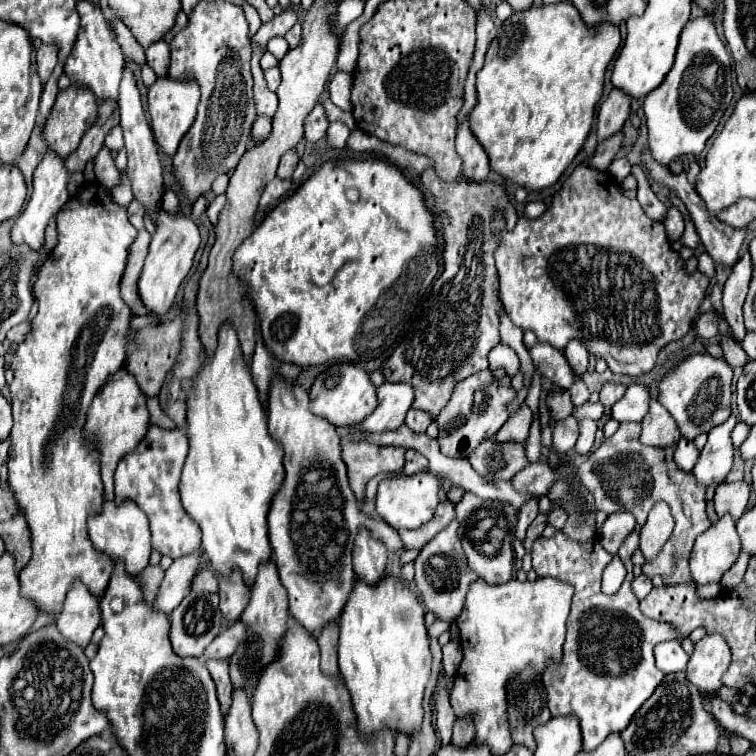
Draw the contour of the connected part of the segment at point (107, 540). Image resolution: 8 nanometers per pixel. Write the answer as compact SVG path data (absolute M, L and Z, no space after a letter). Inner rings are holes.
M103 499L101 509L97 513L89 515L87 525L89 525L89 537L95 545L95 549L109 555L115 561L123 559L127 573L139 575L147 567L149 555L151 555L149 521L145 519L145 513L141 513L141 509L137 509L137 505L133 501L115 503L115 501Z

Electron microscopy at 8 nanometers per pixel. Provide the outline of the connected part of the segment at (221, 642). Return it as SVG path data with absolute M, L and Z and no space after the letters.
M235 621L225 633L221 633L219 637L215 637L215 641L205 651L205 659L231 657L237 651L237 647L241 645L241 641L245 639L247 631L249 631L249 627L243 621Z

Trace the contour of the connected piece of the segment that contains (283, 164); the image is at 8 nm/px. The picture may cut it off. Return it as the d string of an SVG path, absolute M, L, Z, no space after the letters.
M295 149L289 151L289 153L285 153L285 155L281 157L281 161L279 161L277 177L279 177L279 179L291 179L291 177L293 177L293 171L295 171L295 167L297 167L297 161L299 161L299 157L297 157L297 151L295 151Z

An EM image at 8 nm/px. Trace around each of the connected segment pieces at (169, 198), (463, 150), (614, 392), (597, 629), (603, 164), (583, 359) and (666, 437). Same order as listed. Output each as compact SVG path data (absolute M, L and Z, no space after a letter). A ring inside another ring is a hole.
M177 187L165 191L165 195L163 195L163 207L169 209L169 211L177 211L177 207L179 207L179 193L177 193Z
M469 115L457 129L457 153L463 159L463 177L485 181L489 175L489 159L477 137L471 133Z
M605 383L599 391L599 401L605 405L605 407L611 407L615 405L615 401L619 401L625 393L625 387L619 385L619 383Z
M563 531L551 539L539 537L533 543L533 569L537 575L549 575L575 587L575 605L567 619L567 639L561 663L551 663L543 675L547 691L547 707L551 717L577 715L583 731L583 749L595 749L609 733L623 731L635 711L653 695L663 679L655 667L653 647L657 641L679 639L679 631L671 623L653 621L639 611L639 601L631 591L633 563L631 555L639 547L639 535L633 531L617 551L627 567L627 577L615 595L601 593L601 573L611 561L611 553L603 549L597 537L587 543L571 541Z
M615 133L607 139L603 139L599 145L597 145L597 151L595 155L591 157L591 167L597 169L597 171L607 171L609 163L613 161L615 153L621 149L621 143L623 143L623 133Z
M571 339L563 353L565 353L569 365L573 365L573 369L577 369L577 375L581 377L587 371L587 361L589 361L589 353L583 347L583 343L577 339Z
M651 401L651 409L647 413L647 417L641 421L643 431L641 431L641 443L651 445L651 447L665 447L665 445L673 445L679 441L681 433L673 421L673 417L669 417L667 409L659 405L659 401Z

